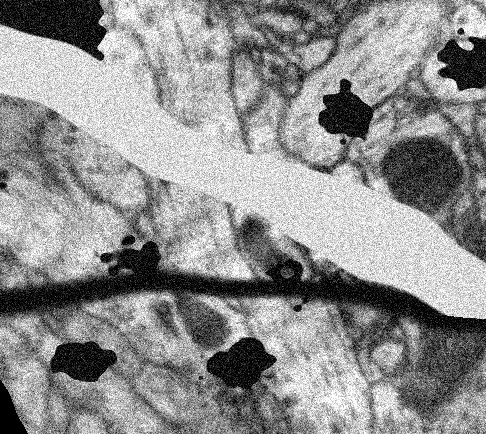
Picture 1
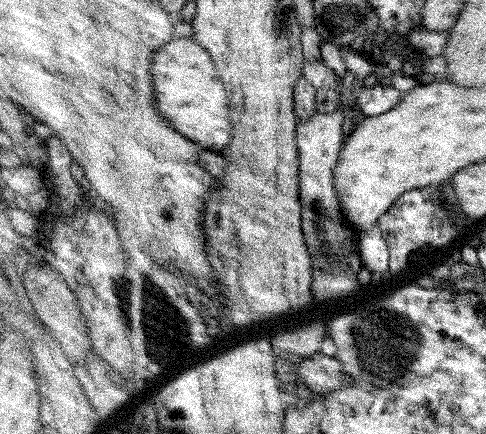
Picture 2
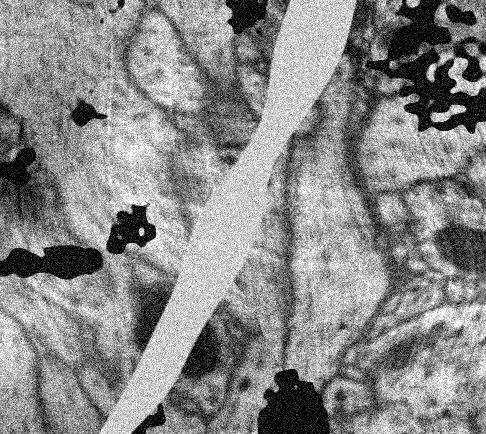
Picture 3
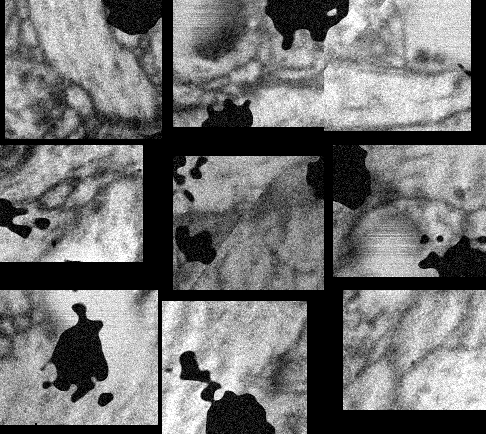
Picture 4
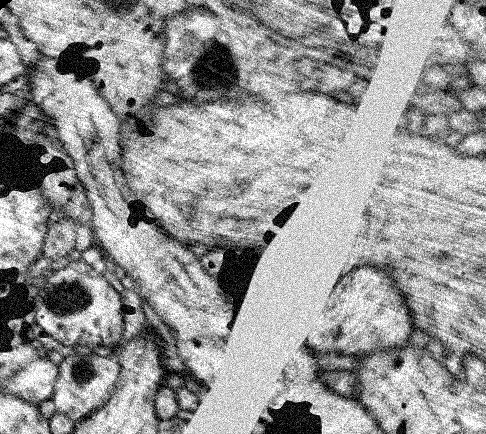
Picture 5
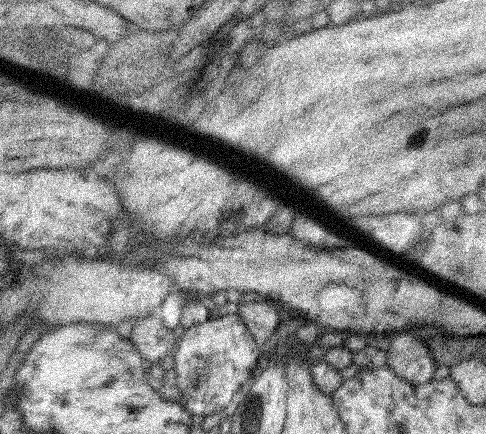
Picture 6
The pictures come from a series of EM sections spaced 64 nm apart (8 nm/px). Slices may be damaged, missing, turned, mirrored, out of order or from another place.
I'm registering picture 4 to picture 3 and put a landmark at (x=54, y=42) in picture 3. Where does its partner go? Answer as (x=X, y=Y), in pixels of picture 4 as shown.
(x=135, y=381)

